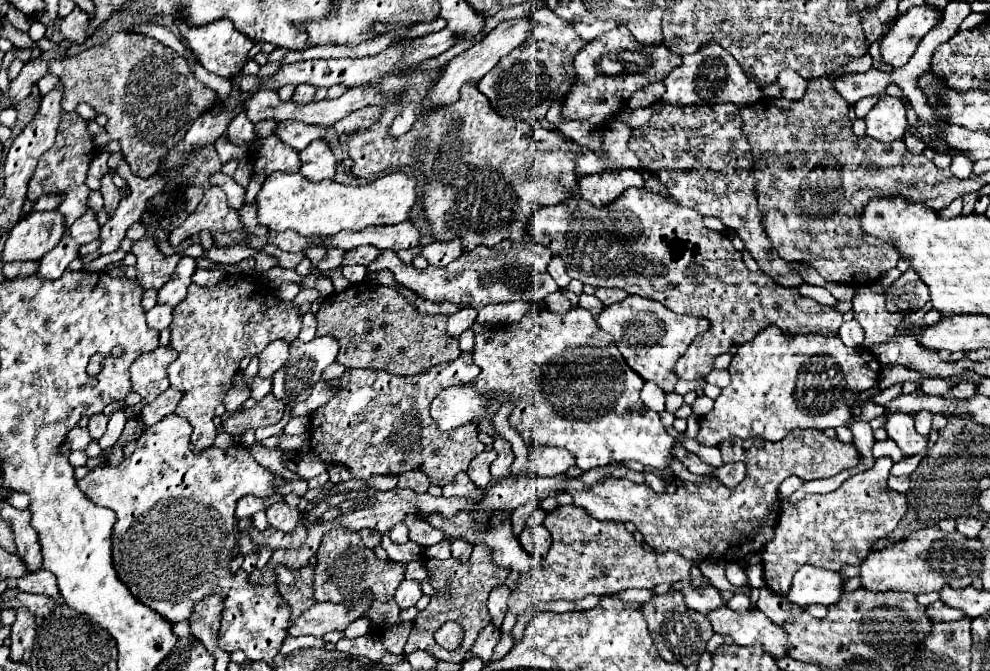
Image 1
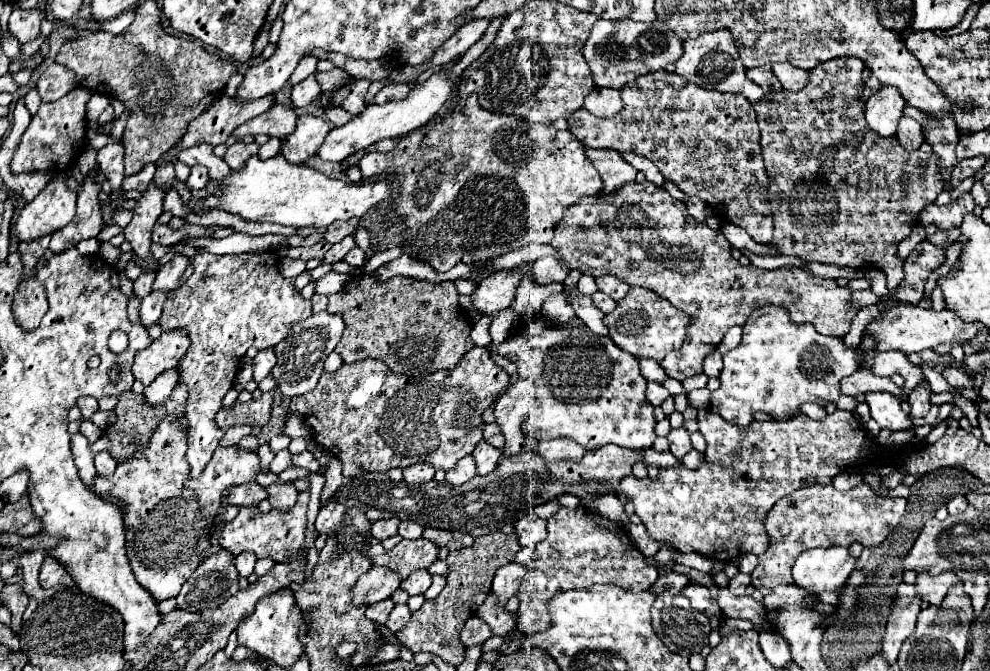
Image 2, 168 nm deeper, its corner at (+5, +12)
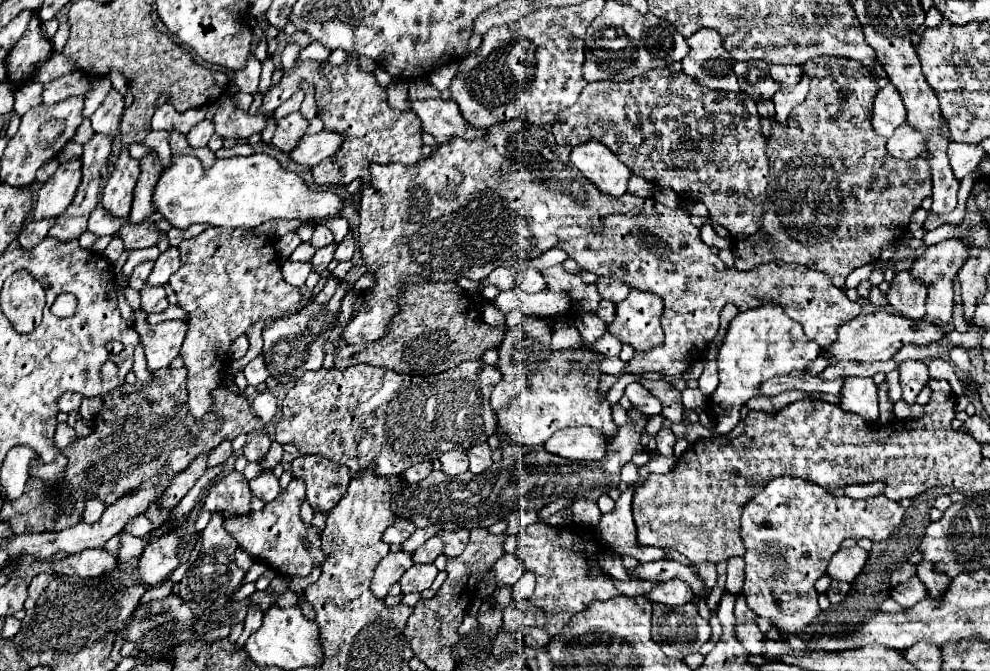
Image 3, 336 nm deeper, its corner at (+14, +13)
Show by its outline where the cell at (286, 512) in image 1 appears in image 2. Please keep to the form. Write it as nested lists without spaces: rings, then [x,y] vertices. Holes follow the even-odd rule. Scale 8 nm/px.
[[[279,482],[267,488],[269,502],[275,510],[289,510],[297,502],[297,490],[291,486],[291,482]]]

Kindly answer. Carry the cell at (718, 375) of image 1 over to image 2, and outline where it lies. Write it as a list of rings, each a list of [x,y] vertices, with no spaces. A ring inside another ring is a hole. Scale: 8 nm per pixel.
[[[713,350],[707,358],[705,358],[705,362],[703,362],[703,374],[705,376],[713,376],[713,378],[717,378],[719,374],[721,374],[721,368],[723,368],[723,362],[721,362],[721,352],[719,350]]]

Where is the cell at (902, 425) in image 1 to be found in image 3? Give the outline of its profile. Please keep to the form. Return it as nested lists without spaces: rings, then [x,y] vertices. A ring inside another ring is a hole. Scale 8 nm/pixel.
[[[844,377],[838,407],[866,421],[878,421],[878,395],[872,377]]]

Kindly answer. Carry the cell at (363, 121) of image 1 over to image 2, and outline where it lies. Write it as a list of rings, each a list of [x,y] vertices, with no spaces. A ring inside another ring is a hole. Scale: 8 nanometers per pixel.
[[[387,84],[387,86],[383,86],[383,88],[375,94],[373,102],[375,102],[375,104],[385,104],[385,102],[389,102],[389,100],[401,100],[401,98],[405,98],[405,96],[409,94],[411,88],[413,88],[411,84]]]

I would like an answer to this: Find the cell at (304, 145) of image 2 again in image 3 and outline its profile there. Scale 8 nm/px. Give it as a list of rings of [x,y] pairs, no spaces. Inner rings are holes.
[[[296,111],[284,119],[278,119],[278,127],[276,127],[276,133],[272,137],[272,143],[280,151],[290,153],[298,145],[298,141],[306,133],[306,129],[308,129],[308,121],[302,117],[300,111]]]

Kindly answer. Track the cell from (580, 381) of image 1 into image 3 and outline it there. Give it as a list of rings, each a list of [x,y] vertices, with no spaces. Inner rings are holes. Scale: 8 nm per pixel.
[[[588,349],[552,351],[552,357],[540,363],[534,373],[530,373],[532,393],[528,397],[514,397],[514,401],[510,401],[502,413],[496,413],[502,433],[512,441],[530,447],[544,445],[544,441],[548,441],[560,429],[580,425],[602,429],[608,437],[614,437],[618,427],[612,421],[610,403],[598,401],[598,381],[602,373],[598,371],[598,365],[592,357],[604,355]]]

